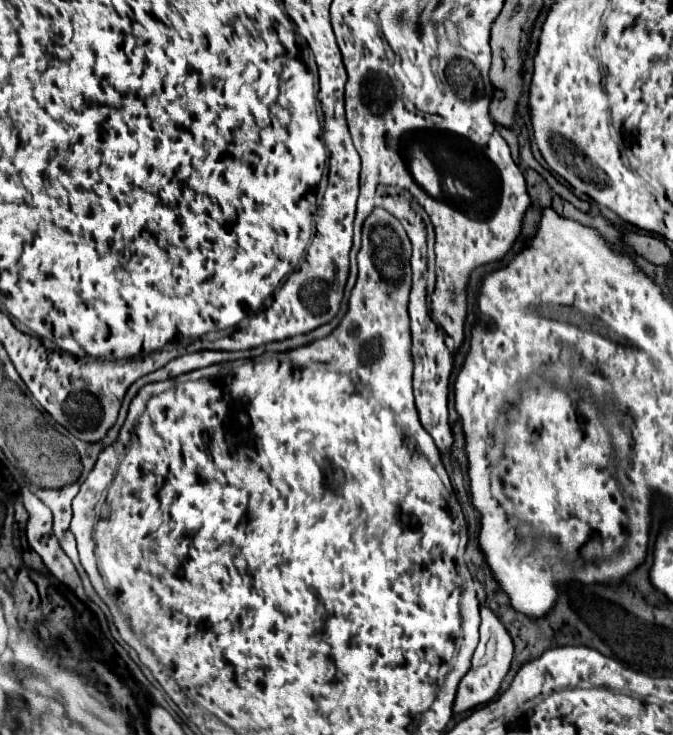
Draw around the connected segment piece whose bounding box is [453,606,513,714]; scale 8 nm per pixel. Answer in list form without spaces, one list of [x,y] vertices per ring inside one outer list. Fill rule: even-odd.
[[[481,606],[481,642],[473,654],[469,672],[463,676],[463,680],[459,684],[459,692],[457,692],[457,698],[453,704],[453,714],[461,714],[475,706],[487,704],[499,692],[501,682],[509,672],[511,660],[513,660],[513,640],[507,632],[505,624],[501,624],[499,616],[491,608]]]

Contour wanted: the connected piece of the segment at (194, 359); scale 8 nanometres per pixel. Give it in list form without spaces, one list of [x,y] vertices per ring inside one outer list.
[[[201,350],[201,352],[193,352],[193,354],[185,354],[181,358],[171,360],[169,364],[165,364],[163,368],[151,372],[149,376],[143,376],[135,386],[143,386],[149,382],[157,382],[157,380],[167,380],[167,378],[175,378],[183,372],[195,370],[195,368],[205,368],[217,362],[227,362],[227,360],[237,360],[237,358],[249,358],[253,356],[251,350],[247,352],[215,352],[215,350]]]

